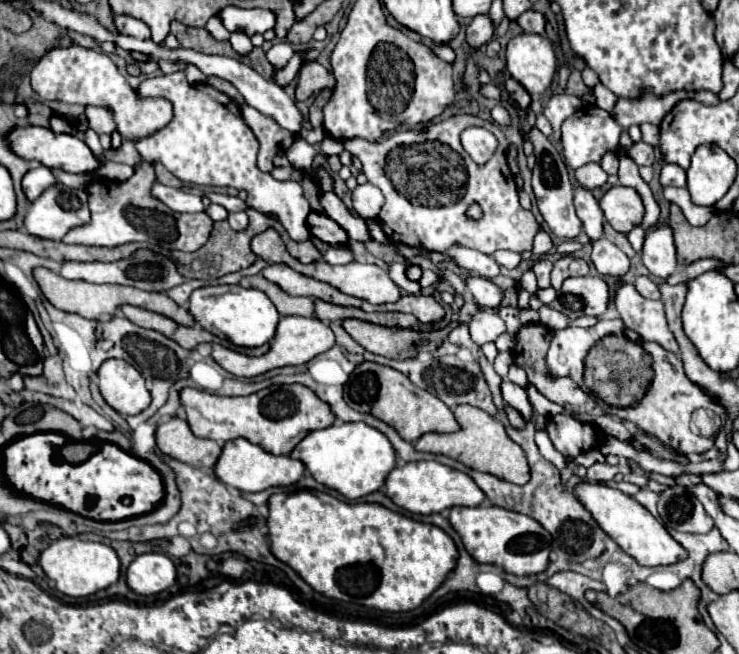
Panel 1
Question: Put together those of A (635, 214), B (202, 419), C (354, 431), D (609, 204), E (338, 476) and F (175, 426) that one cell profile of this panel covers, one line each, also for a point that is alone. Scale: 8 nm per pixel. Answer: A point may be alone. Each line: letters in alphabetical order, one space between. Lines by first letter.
A D
B
C E
F

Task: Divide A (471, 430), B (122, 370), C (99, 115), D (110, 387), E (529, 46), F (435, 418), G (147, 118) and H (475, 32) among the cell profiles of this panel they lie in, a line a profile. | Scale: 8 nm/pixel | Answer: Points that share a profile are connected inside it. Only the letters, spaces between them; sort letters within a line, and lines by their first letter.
A
B D
C
E
F
G
H

